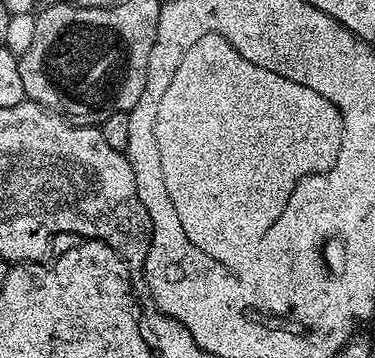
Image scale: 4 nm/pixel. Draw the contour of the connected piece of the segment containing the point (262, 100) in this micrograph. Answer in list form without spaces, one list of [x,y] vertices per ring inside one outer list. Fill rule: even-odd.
[[[208,31],[183,53],[179,69],[175,69],[175,77],[171,77],[171,85],[167,93],[163,93],[163,101],[159,101],[159,113],[155,117],[155,141],[159,141],[159,158],[163,161],[163,181],[167,185],[171,205],[175,205],[175,213],[179,213],[179,225],[183,225],[183,233],[189,234],[194,245],[222,262],[227,269],[240,269],[241,263],[245,263],[245,251],[251,250],[262,232],[274,220],[279,220],[279,213],[283,213],[283,209],[287,209],[295,185],[299,185],[303,177],[317,175],[335,165],[344,132],[343,117],[337,106],[327,101],[327,97],[319,97],[315,89],[307,89],[307,85],[299,85],[299,81],[287,81],[287,77],[279,77],[279,73],[271,73],[271,69],[263,69],[263,65],[247,61],[229,44],[227,37],[219,37],[214,31]]]

